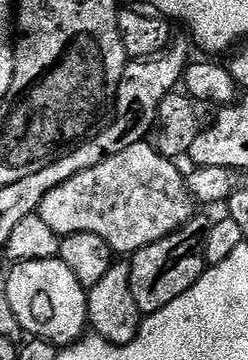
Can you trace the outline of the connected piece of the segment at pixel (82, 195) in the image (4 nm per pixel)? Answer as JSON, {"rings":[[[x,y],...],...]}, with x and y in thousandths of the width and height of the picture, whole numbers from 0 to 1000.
{"rings":[[[556,392],[536,397],[536,408],[504,408],[504,419],[423,442],[423,453],[391,453],[391,464],[359,464],[359,475],[327,475],[327,486],[294,486],[294,497],[246,508],[246,519],[214,519],[214,531],[198,531],[165,558],[149,589],[242,658],[359,642],[359,653],[407,653],[468,706],[536,708],[556,692],[601,686],[601,675],[633,675],[685,647],[710,647],[778,600],[754,506],[706,458],[718,456],[694,439],[641,428],[621,400]]]}

